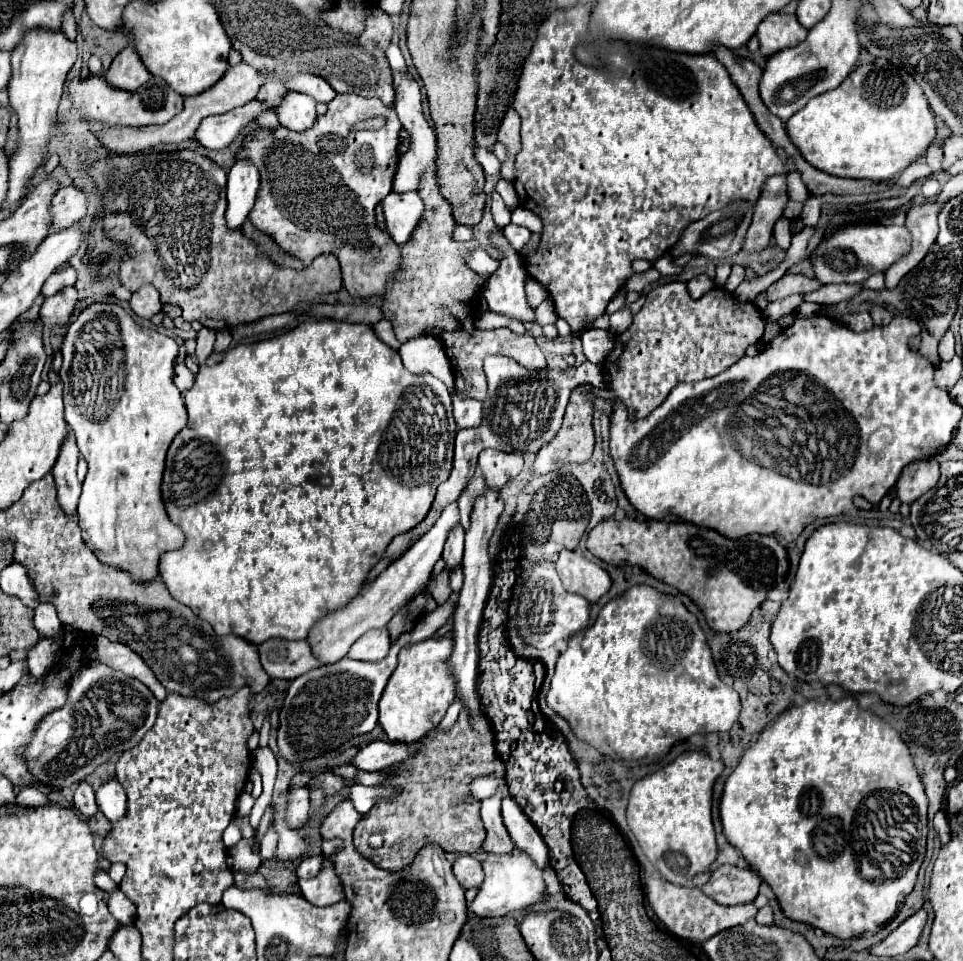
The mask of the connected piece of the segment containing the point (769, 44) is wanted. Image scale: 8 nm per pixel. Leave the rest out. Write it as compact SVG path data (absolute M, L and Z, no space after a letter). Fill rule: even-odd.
M772 13L758 25L756 35L760 39L762 55L768 57L780 49L796 47L798 43L802 43L808 35L808 29L804 29L796 21L796 15Z

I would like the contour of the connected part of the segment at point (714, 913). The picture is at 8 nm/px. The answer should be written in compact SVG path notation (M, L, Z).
M652 877L646 881L646 897L648 897L648 903L652 905L656 917L668 929L672 933L676 933L678 937L688 939L692 943L704 943L706 939L714 937L718 931L742 925L748 919L754 919L754 915L758 911L752 903L734 905L734 907L718 905L710 897L706 897L698 887L678 887L678 885L664 881L664 879L658 879L658 877Z

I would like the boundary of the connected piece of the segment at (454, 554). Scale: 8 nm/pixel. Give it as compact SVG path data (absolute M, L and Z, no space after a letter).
M458 525L454 527L454 531L450 531L442 557L448 563L448 567L454 569L462 561L462 553L464 553L464 529Z

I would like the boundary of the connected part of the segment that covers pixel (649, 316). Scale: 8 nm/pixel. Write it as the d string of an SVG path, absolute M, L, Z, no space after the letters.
M686 283L658 285L646 295L646 303L640 313L634 315L634 323L622 335L616 337L614 349L606 359L606 371L610 371L610 391L616 395L614 401L624 401L630 419L648 417L678 383L694 383L698 379L714 377L744 357L748 345L756 343L764 333L764 319L754 303L740 305L734 295L722 287L712 289L702 299L688 295Z

